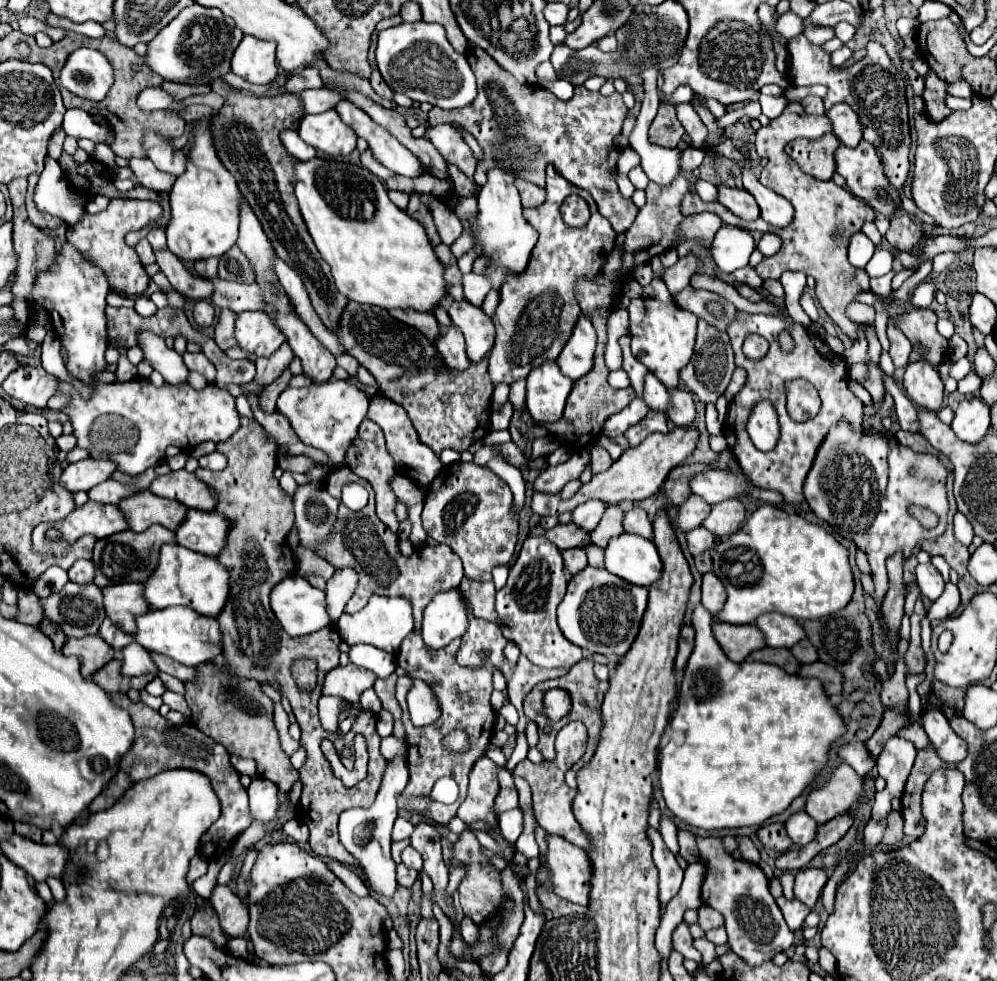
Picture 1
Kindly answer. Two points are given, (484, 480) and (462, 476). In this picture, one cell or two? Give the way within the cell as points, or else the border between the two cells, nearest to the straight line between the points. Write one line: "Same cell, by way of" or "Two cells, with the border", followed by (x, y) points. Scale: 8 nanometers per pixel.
Same cell, by way of (483, 474)

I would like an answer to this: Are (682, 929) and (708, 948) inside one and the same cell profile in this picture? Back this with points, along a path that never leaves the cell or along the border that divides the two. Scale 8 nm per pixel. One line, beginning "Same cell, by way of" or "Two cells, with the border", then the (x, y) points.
Two cells, with the border (694, 941), (694, 947), (701, 953), (702, 956), (701, 965)

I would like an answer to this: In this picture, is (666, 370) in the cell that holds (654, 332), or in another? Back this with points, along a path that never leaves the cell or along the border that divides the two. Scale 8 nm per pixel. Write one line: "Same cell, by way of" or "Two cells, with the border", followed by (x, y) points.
Same cell, by way of (668, 346), (668, 364)

